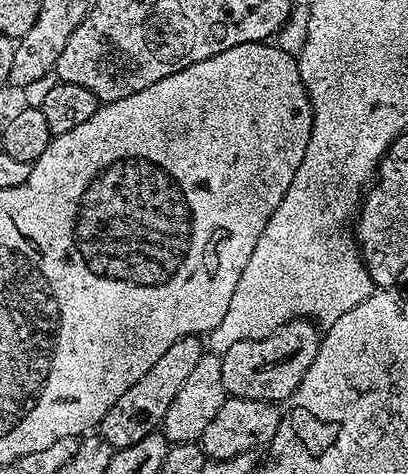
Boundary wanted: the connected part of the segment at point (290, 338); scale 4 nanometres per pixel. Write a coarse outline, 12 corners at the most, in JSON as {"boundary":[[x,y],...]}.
{"boundary":[[308,319],[219,357],[226,394],[288,402],[321,339]]}

